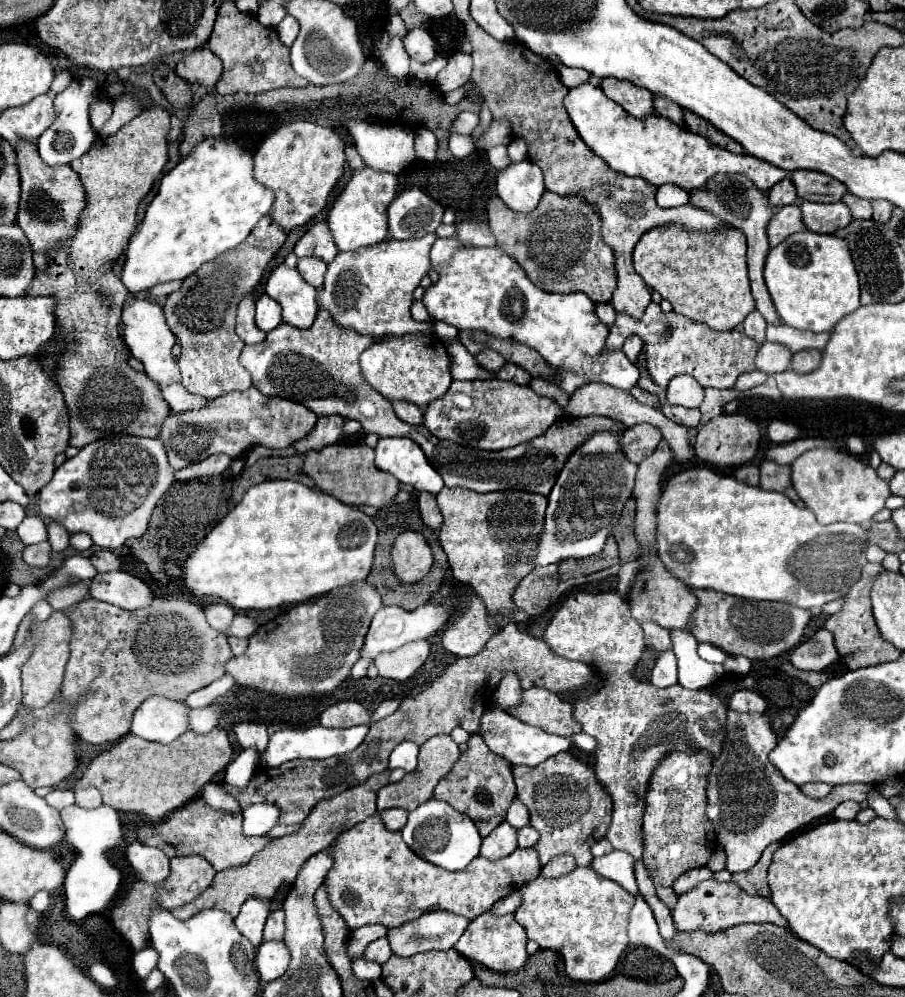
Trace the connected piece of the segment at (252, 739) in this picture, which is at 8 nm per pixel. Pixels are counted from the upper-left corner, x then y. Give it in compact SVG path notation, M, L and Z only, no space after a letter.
M243 721L233 725L233 731L241 743L241 747L253 747L259 753L267 747L267 727L263 723L253 723L253 721Z

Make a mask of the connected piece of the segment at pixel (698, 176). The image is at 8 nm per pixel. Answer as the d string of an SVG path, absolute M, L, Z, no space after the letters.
M583 83L569 89L569 95L565 97L565 109L585 145L613 171L629 177L643 177L657 187L663 183L673 183L685 191L693 191L703 187L703 183L717 173L745 173L759 189L769 191L775 183L787 177L787 171L771 167L771 163L763 163L763 159L717 147L707 137L683 129L661 115L635 119L627 115L627 111L623 111L623 107L619 107L615 101L607 99L593 83Z

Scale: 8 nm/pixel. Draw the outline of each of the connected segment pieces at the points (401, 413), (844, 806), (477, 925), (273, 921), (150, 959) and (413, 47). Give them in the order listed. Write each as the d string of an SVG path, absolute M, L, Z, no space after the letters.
M391 401L391 403L393 403L393 409L395 409L395 415L401 421L405 421L409 425L421 425L421 421L423 421L421 407L417 407L409 401Z
M843 801L843 803L839 803L839 805L835 807L833 815L835 815L837 819L847 819L847 821L853 821L859 809L861 809L861 807L859 807L859 803L855 803L855 801Z
M487 911L469 923L467 931L455 943L455 951L459 951L461 955L465 955L469 959L483 963L485 967L489 967L493 971L505 973L505 971L517 971L525 965L525 961L529 957L525 951L525 945L527 945L527 935L525 935L523 927L515 921L513 915L497 917Z
M282 909L269 913L265 931L263 931L263 941L283 941L285 931L284 912Z
M143 949L133 955L133 971L140 979L145 979L153 969L157 967L157 951L155 949Z
M411 29L407 31L407 35L403 37L403 47L409 53L411 59L427 63L431 59L435 59L435 43L431 39L431 35L425 29Z

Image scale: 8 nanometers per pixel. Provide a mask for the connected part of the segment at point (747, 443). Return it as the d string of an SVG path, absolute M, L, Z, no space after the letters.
M719 415L707 421L705 425L699 425L697 437L695 437L695 455L703 463L717 465L717 467L739 467L749 463L759 447L759 427L747 419L745 415Z

